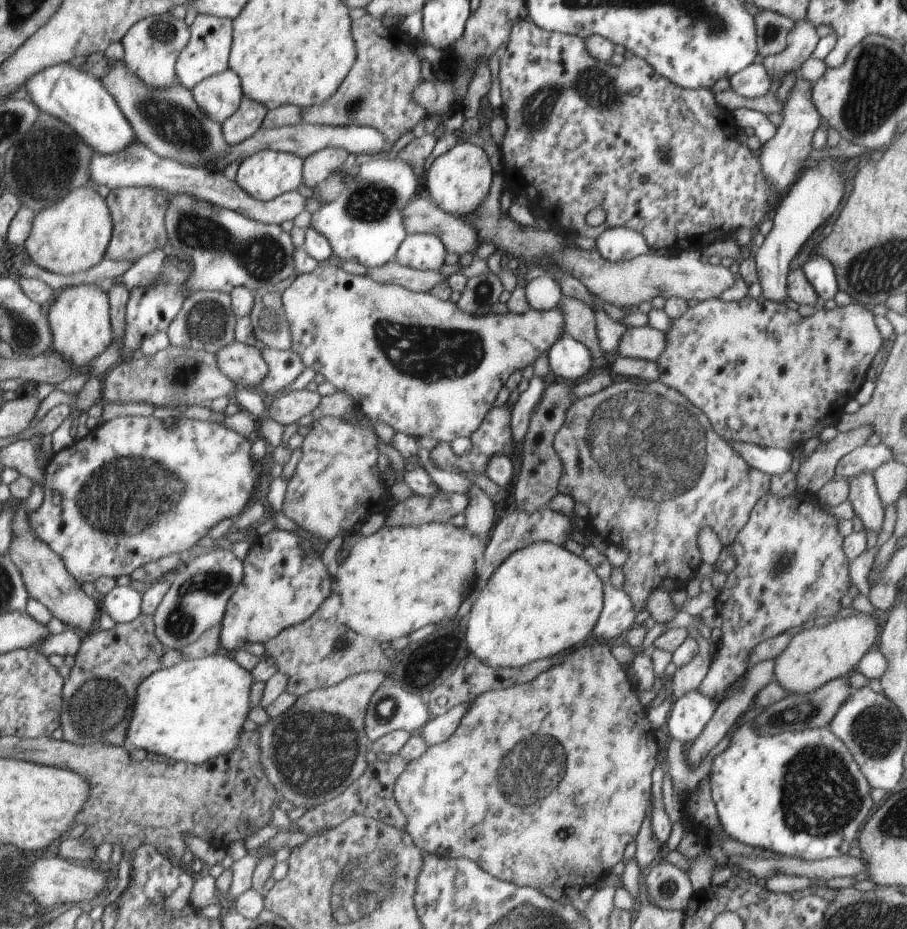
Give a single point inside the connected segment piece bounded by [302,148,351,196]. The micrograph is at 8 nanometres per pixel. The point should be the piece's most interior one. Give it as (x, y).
(316, 168)

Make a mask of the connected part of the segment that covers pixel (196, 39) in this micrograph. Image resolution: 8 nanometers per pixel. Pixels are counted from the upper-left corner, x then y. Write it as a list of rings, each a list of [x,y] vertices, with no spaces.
[[[198,14],[189,26],[192,39],[186,44],[184,51],[177,59],[177,81],[184,88],[192,90],[201,80],[224,72],[229,68],[230,48],[232,46],[233,20],[214,16],[212,14]]]

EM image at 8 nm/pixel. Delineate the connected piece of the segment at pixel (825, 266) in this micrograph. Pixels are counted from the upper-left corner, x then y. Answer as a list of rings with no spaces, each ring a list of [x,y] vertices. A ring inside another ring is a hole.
[[[813,255],[812,260],[808,260],[801,269],[820,299],[826,301],[834,298],[839,288],[836,269],[832,262],[827,258]]]

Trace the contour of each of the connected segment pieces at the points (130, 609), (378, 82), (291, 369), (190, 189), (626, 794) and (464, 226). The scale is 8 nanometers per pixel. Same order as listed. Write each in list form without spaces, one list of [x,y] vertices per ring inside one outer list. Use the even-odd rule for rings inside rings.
[[[114,587],[103,595],[102,611],[110,615],[116,623],[132,622],[141,614],[143,595],[132,587]]]
[[[366,15],[351,21],[351,33],[356,47],[356,60],[338,90],[322,104],[301,108],[302,123],[318,126],[368,126],[376,128],[386,136],[386,142],[391,146],[400,140],[400,136],[414,130],[414,126],[425,120],[426,108],[414,102],[414,90],[422,82],[422,58],[415,52],[412,39],[405,36],[397,28],[385,27],[380,19]]]
[[[265,346],[261,354],[268,364],[268,376],[262,380],[260,388],[270,396],[286,390],[304,372],[305,366],[300,356],[292,349],[283,351]]]
[[[134,140],[128,148],[116,154],[93,155],[88,164],[90,180],[96,184],[108,186],[110,189],[118,187],[152,187],[159,191],[173,194],[190,194],[192,198],[206,200],[210,204],[222,208],[233,209],[234,212],[245,214],[255,221],[264,224],[275,224],[280,226],[285,221],[292,221],[298,214],[304,211],[306,198],[297,190],[290,191],[269,201],[260,201],[247,192],[236,181],[229,180],[223,171],[207,168],[192,168],[182,166],[175,160],[156,156],[152,150],[146,148],[138,140]]]
[[[582,644],[562,654],[559,662],[530,682],[491,690],[476,696],[470,701],[472,706],[460,720],[454,734],[440,744],[429,746],[422,756],[409,761],[406,770],[398,776],[394,785],[394,800],[398,802],[400,810],[408,818],[406,832],[424,853],[446,858],[469,858],[490,876],[511,882],[519,887],[531,887],[539,891],[544,890],[546,886],[557,886],[562,889],[574,886],[581,889],[588,888],[588,886],[598,888],[601,881],[610,874],[610,870],[624,859],[624,850],[637,837],[651,803],[652,770],[657,763],[658,744],[656,744],[655,730],[652,730],[647,717],[647,707],[640,703],[638,693],[628,681],[623,666],[612,655],[607,645],[587,646]]]
[[[420,193],[402,210],[404,228],[408,234],[436,235],[449,252],[462,257],[480,246],[478,230],[459,215],[443,211],[428,195]]]

